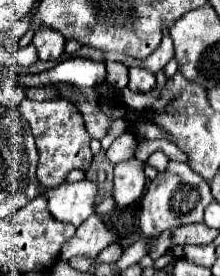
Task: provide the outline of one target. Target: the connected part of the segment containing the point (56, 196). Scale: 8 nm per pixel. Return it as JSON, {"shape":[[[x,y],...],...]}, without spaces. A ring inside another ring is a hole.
{"shape":[[[83,179],[75,183],[61,183],[45,193],[47,209],[53,213],[53,219],[71,223],[79,227],[89,215],[95,213],[97,185]]]}

